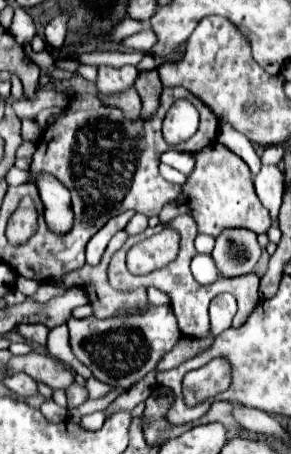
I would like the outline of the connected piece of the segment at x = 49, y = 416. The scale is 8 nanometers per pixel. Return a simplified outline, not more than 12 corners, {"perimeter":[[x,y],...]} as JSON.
{"perimeter":[[52,399],[40,407],[50,423],[66,421],[66,409]]}

